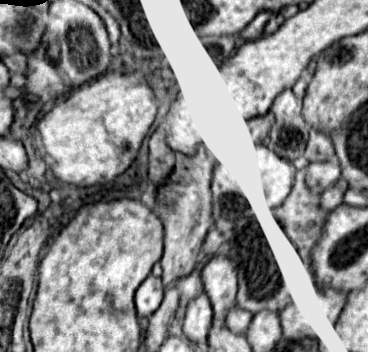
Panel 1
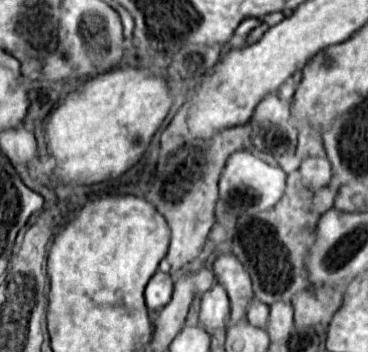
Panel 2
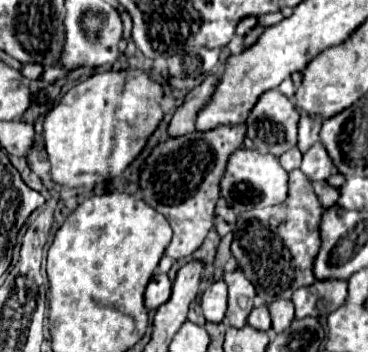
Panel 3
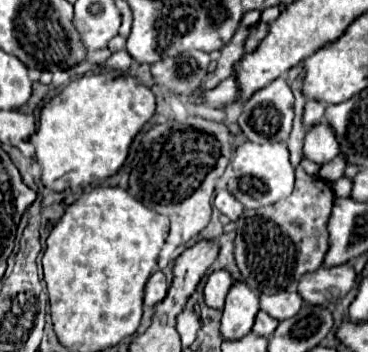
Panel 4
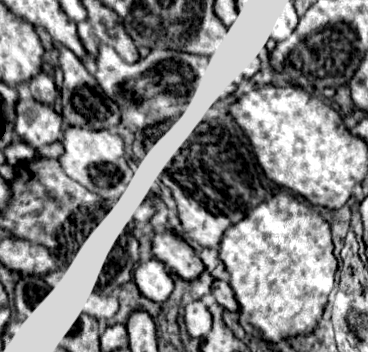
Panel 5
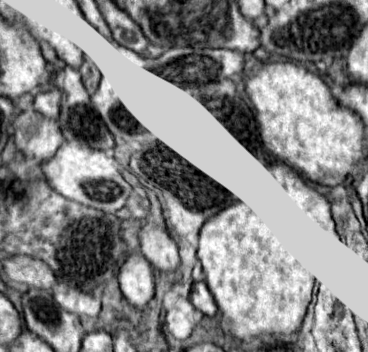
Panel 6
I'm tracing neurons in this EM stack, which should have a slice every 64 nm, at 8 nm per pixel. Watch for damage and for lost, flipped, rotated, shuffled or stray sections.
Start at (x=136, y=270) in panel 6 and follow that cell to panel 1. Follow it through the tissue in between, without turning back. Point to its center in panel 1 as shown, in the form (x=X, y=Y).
(x=196, y=326)

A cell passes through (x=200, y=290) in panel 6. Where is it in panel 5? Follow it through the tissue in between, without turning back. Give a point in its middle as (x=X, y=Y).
(x=223, y=296)

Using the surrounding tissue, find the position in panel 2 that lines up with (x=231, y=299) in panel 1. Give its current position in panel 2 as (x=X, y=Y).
(x=247, y=291)

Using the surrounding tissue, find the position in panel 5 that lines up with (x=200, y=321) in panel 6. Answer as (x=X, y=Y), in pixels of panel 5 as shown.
(x=221, y=314)

